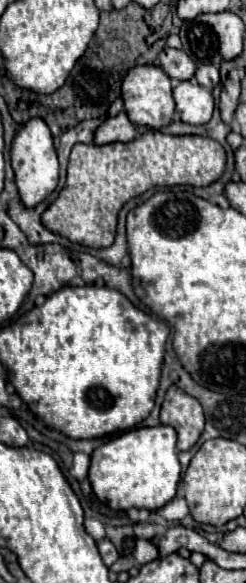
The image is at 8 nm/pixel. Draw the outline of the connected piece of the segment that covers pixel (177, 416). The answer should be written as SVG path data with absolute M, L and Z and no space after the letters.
M176 385L166 391L160 421L162 425L170 425L176 429L180 451L188 451L190 447L194 447L204 431L202 405Z

